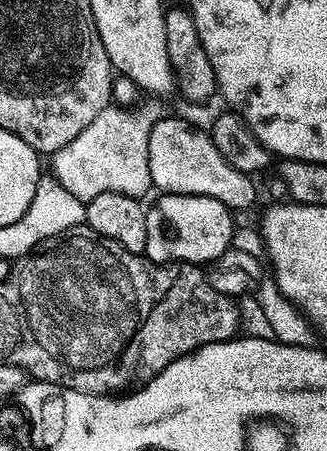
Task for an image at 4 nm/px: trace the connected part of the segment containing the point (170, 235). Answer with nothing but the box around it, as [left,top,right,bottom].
[144,195,234,266]

